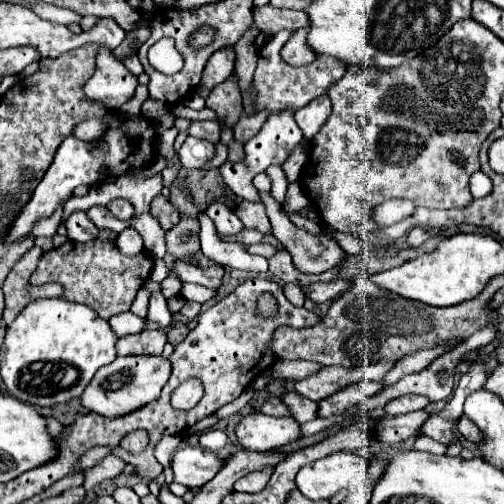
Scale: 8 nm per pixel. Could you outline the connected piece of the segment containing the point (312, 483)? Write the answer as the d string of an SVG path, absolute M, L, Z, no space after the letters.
M337 451L311 465L303 465L295 477L295 485L307 499L329 499L351 483L355 469L363 473L367 461L351 451Z

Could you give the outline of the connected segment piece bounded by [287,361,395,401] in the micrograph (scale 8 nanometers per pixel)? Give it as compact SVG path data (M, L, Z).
M381 361L377 364L362 364L352 368L335 367L335 365L321 367L317 373L313 373L305 379L287 381L287 389L297 391L299 395L303 395L307 399L321 401L321 399L337 393L339 389L343 389L351 383L365 379L380 381L394 365L395 362Z

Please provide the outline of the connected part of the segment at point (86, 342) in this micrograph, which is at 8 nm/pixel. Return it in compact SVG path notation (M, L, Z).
M35 299L23 307L5 333L1 377L5 389L23 403L53 407L79 397L99 367L115 361L117 335L91 307L65 299Z

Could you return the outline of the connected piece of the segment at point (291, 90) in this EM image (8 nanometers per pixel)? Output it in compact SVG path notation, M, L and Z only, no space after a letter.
M285 29L275 33L261 49L259 49L259 57L257 57L257 69L253 75L253 89L255 89L255 97L253 97L253 113L259 111L269 111L269 115L281 113L281 111L297 111L301 107L305 107L311 99L325 95L325 91L343 77L347 65L343 65L343 61L335 59L335 57L317 57L313 63L303 65L303 67L291 67L285 65L285 61L281 59L279 51L283 49L283 45L289 41L293 31Z

